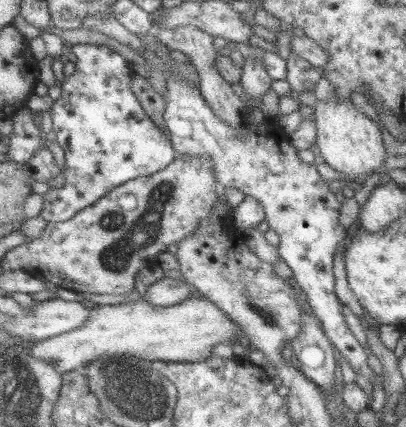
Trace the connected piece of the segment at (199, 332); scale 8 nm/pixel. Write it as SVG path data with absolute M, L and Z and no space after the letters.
M159 266L152 269L141 269L137 273L137 285L135 289L139 293L139 300L136 302L128 302L127 304L112 304L106 306L98 306L92 308L91 317L88 322L79 329L50 337L41 342L35 342L32 345L31 355L35 358L41 358L43 362L53 365L55 370L61 375L65 373L82 371L89 367L93 361L99 361L99 358L119 358L119 357L137 357L147 361L167 361L178 363L195 363L207 361L213 356L213 347L223 344L237 343L234 337L239 337L239 341L244 341L245 335L237 322L234 322L223 309L211 300L196 294L189 300L182 301L169 307L159 307L151 305L144 299L147 289L163 278L163 271Z

